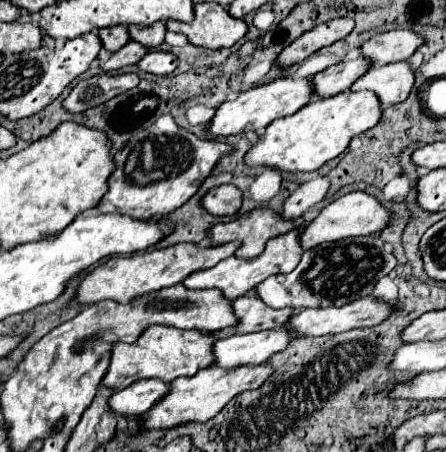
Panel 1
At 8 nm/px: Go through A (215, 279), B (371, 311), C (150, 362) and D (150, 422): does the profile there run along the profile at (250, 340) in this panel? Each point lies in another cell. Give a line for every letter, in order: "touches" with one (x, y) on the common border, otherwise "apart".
A: apart
B: touches (288, 331)
C: touches (212, 352)
D: touches (237, 367)

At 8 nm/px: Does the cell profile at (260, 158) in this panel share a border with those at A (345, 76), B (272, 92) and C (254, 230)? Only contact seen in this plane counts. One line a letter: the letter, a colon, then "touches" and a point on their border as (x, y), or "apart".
A: touches (331, 95)
B: touches (288, 115)
C: apart

